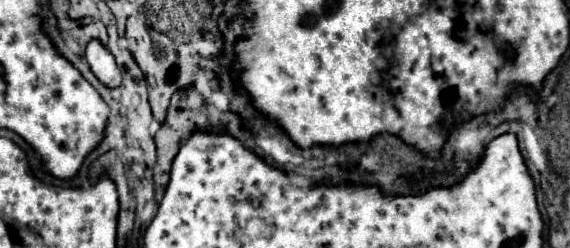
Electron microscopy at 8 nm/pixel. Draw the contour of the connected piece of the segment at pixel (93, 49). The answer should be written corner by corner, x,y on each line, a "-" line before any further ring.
90,41
86,47
86,61
90,63
92,73
98,77
100,83
106,87
118,87
122,81
120,69
114,61
114,55
100,43
100,41

